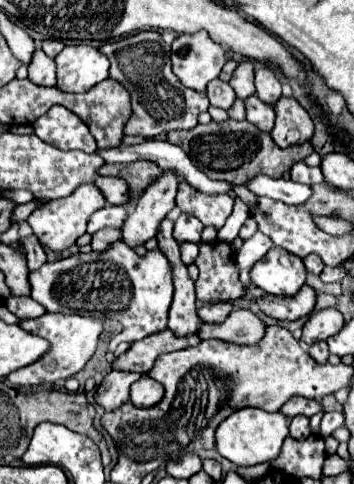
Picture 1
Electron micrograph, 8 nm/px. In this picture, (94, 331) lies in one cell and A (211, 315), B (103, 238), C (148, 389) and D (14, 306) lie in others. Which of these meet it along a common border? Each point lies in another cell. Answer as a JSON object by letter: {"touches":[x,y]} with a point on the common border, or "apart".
{"A":"apart","B":"apart","C":"apart","D":{"touches":[34,317]}}

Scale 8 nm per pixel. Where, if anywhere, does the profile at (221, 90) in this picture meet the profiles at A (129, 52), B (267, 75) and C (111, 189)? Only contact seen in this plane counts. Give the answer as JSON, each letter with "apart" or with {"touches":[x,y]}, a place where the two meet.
{"A":{"touches":[207,97]},"B":"apart","C":"apart"}

